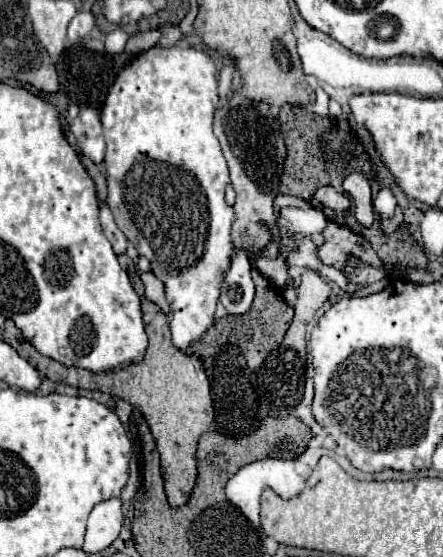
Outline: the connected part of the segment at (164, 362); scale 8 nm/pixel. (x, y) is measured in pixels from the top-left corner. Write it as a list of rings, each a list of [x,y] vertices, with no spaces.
[[[125,254],[119,256],[119,262],[121,262],[121,266],[127,266],[133,288],[141,296],[145,330],[149,336],[149,346],[147,346],[145,358],[141,364],[131,364],[127,368],[119,368],[113,372],[101,372],[101,374],[79,368],[75,386],[85,388],[85,390],[101,390],[105,394],[113,394],[113,396],[137,406],[143,412],[143,416],[151,428],[151,434],[157,442],[157,450],[161,454],[161,472],[163,472],[163,480],[165,480],[165,494],[169,498],[169,504],[173,508],[177,508],[189,500],[189,494],[195,486],[197,440],[203,432],[207,432],[211,428],[211,422],[215,416],[209,380],[205,376],[205,368],[203,368],[199,356],[187,356],[171,342],[169,318],[167,318],[167,314],[161,312],[161,308],[157,308],[157,304],[145,300],[145,296],[143,296],[145,286],[137,274],[135,262]]]

